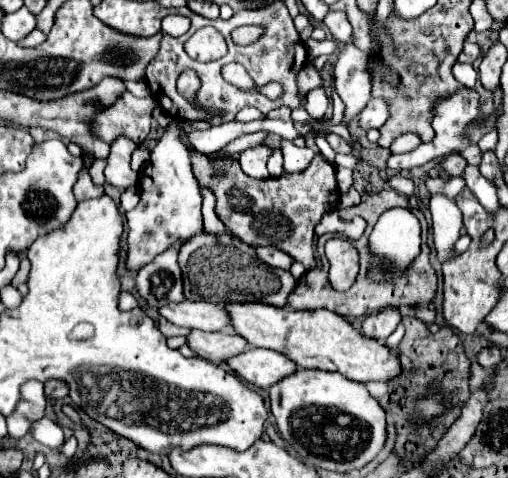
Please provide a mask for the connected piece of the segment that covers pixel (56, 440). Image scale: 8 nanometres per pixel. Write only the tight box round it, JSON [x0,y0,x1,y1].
[31,417,65,449]

